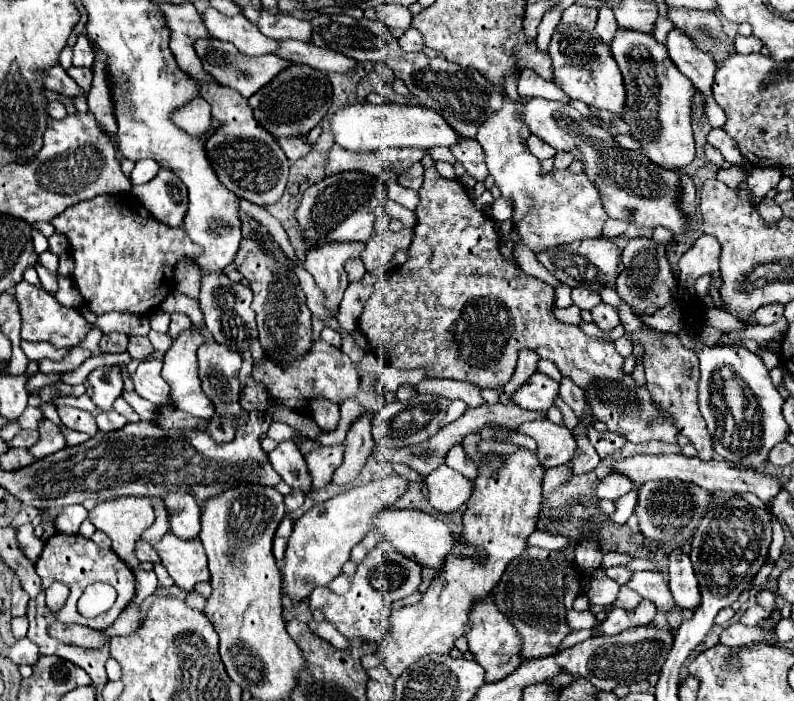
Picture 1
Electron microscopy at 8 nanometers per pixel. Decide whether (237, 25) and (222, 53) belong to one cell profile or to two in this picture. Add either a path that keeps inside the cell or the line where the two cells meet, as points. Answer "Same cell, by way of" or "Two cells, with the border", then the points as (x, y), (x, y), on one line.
Two cells, with the border (213, 39), (233, 44), (242, 54), (248, 56), (256, 57), (277, 53)

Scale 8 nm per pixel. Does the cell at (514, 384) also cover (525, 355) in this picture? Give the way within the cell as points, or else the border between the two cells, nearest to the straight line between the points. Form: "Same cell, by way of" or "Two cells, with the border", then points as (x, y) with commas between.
Same cell, by way of (522, 365)

